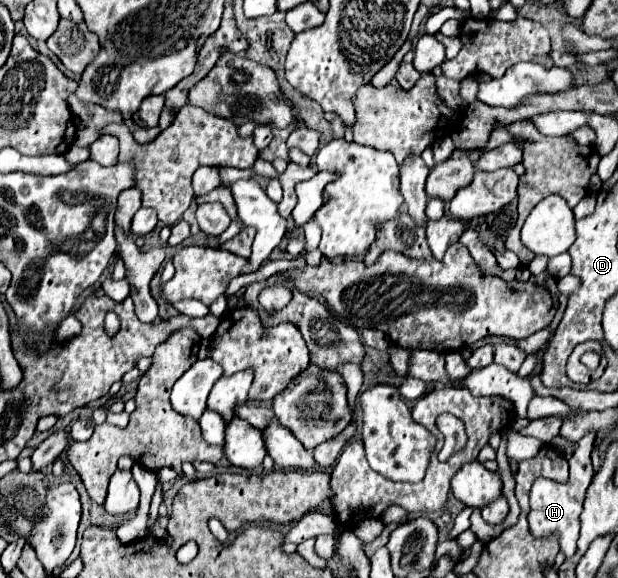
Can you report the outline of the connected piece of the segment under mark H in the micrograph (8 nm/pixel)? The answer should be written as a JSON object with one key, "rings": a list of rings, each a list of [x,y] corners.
{"rings":[[[595,432],[585,434],[569,458],[571,470],[567,482],[555,482],[547,478],[537,478],[531,488],[531,512],[529,512],[529,530],[535,538],[549,538],[555,534],[559,538],[559,550],[569,560],[575,556],[577,540],[580,532],[580,514],[583,510],[583,501],[586,490],[593,478],[593,462],[591,462],[591,448],[595,442]]]}

